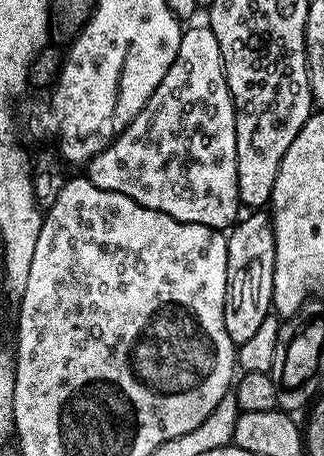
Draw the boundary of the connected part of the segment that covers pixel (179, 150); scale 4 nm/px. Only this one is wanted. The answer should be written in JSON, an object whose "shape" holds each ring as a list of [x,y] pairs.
{"shape":[[[210,27],[188,28],[184,32],[177,59],[173,59],[157,91],[153,91],[143,110],[128,125],[122,126],[114,142],[87,162],[85,176],[97,187],[117,191],[139,205],[161,211],[178,221],[220,231],[234,226],[241,213],[237,187],[235,104],[223,70],[221,47]]]}

